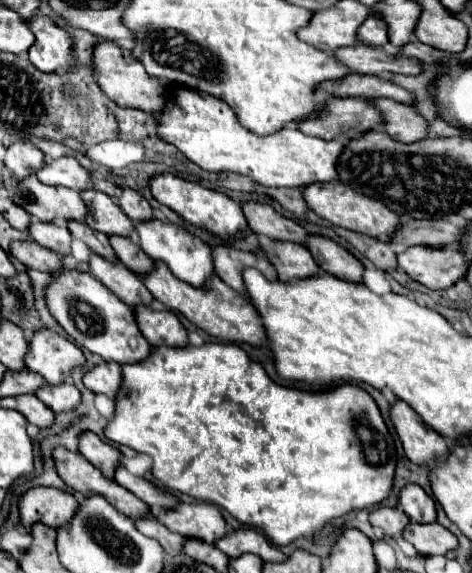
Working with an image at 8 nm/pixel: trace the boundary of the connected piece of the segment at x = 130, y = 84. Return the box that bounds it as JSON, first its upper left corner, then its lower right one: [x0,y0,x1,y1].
[94,42,166,114]

